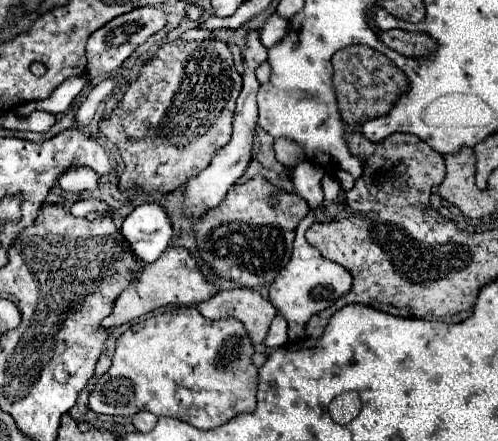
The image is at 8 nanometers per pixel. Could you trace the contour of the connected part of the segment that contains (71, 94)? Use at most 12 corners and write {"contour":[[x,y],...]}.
{"contour":[[85,76],[69,78],[49,98],[17,108],[61,114],[87,84]]}

